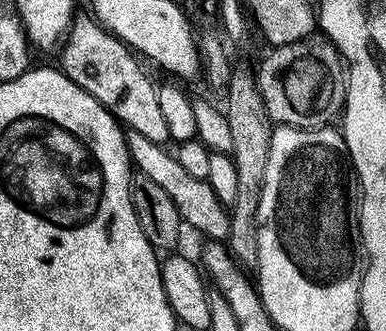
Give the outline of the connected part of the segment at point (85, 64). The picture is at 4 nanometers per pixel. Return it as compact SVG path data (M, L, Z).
M89 16L82 22L81 19L74 21L60 54L59 66L63 73L92 98L97 98L112 110L122 127L145 136L157 146L164 147L170 141L167 120L163 120L163 108L159 108L158 87L153 87L152 80L145 75L138 55L99 22Z

